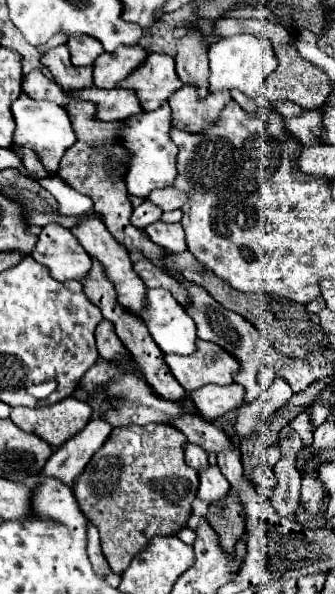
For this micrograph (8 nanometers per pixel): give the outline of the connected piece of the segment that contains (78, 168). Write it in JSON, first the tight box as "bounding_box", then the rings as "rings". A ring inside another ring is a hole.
{"bounding_box":[58,101,160,261],"rings":[[[72,101],[72,105],[66,111],[72,119],[78,141],[60,159],[58,175],[72,189],[86,193],[94,201],[94,211],[102,213],[106,229],[118,239],[120,245],[124,245],[128,249],[132,259],[140,259],[140,255],[142,255],[148,261],[152,261],[152,257],[156,257],[156,249],[160,249],[160,247],[156,243],[152,243],[142,231],[138,231],[136,227],[130,225],[132,205],[130,205],[128,193],[124,189],[124,161],[126,159],[124,159],[124,151],[118,145],[114,145],[114,141],[112,141],[112,133],[116,133],[116,121],[112,121],[112,123],[96,121],[92,117],[92,113],[96,109],[92,109],[92,105],[80,103],[80,101]]]}

